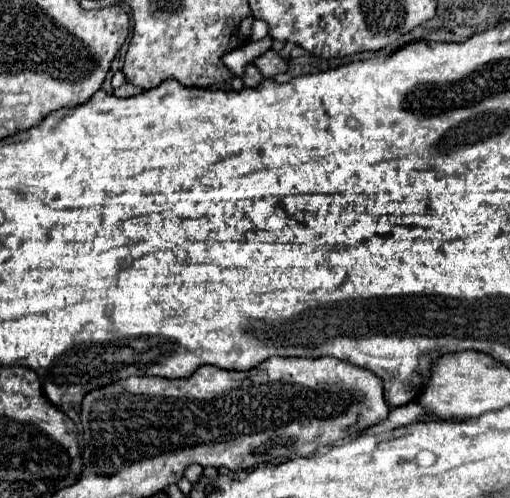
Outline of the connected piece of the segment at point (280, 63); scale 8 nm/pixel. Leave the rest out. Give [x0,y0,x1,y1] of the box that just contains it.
[255,49,287,79]

